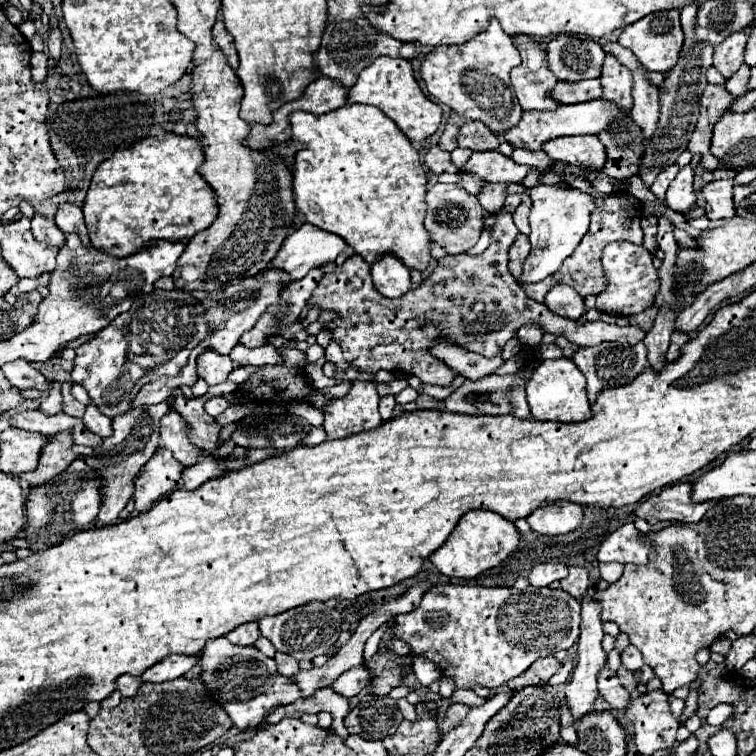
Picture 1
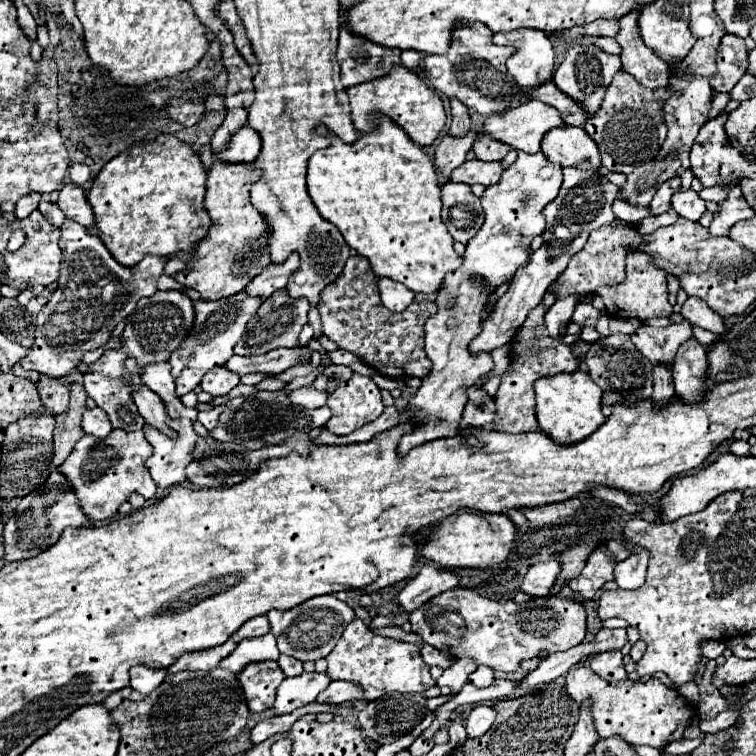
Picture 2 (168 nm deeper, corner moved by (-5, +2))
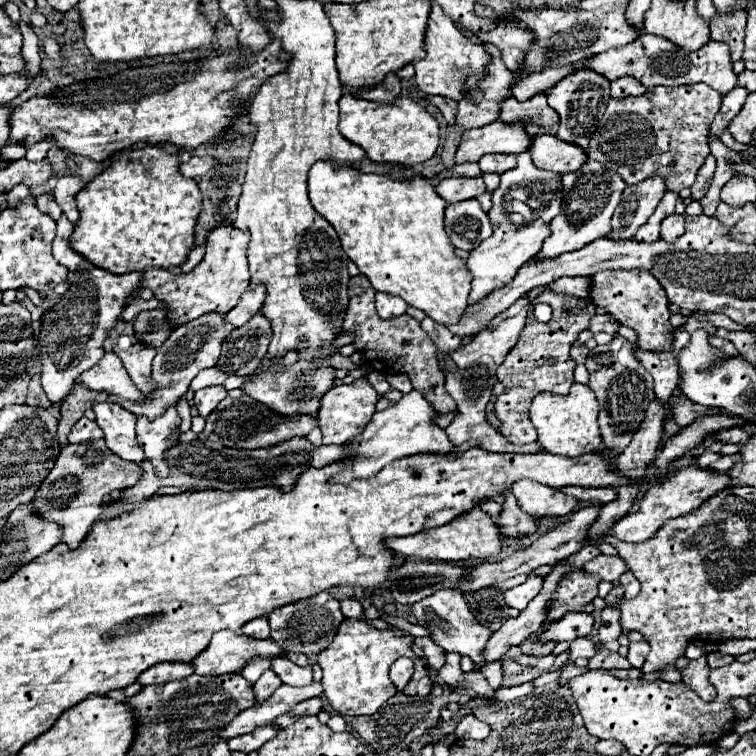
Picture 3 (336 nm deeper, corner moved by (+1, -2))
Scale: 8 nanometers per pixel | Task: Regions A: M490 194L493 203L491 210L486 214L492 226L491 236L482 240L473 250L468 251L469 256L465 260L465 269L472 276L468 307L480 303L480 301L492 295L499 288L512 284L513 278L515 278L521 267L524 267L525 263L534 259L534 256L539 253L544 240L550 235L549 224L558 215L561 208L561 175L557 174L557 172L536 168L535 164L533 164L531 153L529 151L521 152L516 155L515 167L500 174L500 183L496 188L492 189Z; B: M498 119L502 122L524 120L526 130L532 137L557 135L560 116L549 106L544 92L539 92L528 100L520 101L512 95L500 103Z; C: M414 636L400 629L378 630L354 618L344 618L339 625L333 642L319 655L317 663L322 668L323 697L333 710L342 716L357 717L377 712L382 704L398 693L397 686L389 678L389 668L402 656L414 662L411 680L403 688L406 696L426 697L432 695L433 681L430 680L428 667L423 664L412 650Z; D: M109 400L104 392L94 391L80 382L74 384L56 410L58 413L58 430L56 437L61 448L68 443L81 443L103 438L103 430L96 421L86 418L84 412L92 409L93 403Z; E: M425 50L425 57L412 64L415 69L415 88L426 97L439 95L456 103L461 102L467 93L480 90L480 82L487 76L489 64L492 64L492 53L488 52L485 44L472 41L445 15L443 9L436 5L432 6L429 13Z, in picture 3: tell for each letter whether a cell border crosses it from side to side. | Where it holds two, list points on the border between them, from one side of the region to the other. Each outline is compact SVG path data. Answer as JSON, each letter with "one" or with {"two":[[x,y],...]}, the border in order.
{"A":"one","B":"one","C":"one","D":{"two":[[84,415],[70,429],[67,437],[68,442]]},"E":"one"}

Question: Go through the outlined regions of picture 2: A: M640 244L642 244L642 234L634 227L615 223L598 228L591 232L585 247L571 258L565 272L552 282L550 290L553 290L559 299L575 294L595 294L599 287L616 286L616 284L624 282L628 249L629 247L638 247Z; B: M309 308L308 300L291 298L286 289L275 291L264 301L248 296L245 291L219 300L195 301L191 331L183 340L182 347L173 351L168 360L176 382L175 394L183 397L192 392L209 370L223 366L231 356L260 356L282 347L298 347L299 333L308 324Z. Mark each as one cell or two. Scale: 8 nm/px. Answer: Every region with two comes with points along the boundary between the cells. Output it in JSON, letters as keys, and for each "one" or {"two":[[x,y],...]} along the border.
{"A":"one","B":{"two":[[262,301],[246,324],[242,336],[233,347],[234,354]]}}

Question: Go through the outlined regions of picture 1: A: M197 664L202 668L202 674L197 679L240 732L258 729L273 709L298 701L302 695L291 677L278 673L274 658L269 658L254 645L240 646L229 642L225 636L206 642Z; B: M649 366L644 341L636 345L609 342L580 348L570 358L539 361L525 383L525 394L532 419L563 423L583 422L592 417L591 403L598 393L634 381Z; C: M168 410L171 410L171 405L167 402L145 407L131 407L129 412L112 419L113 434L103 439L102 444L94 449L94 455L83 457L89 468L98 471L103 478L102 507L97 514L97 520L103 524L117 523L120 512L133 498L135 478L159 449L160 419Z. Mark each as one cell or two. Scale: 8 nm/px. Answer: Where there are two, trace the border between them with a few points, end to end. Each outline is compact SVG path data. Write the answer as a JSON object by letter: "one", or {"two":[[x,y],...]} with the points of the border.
{"A":"one","B":{"two":[[573,360],[573,363],[586,380],[585,389],[590,403]]},"C":"one"}

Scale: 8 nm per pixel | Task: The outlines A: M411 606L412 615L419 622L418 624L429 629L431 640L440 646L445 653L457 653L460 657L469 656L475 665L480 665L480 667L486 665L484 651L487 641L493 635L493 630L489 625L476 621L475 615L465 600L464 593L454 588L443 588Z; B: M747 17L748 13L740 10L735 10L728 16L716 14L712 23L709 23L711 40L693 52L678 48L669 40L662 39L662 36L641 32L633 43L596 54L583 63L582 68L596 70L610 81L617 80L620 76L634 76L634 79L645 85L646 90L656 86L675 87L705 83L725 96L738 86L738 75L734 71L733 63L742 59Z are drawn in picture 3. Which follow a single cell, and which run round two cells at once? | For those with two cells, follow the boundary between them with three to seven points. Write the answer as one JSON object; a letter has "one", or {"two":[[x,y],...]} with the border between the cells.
{"A":"one","B":{"two":[[711,39],[714,38],[722,41],[729,48],[730,59],[733,62]]}}

